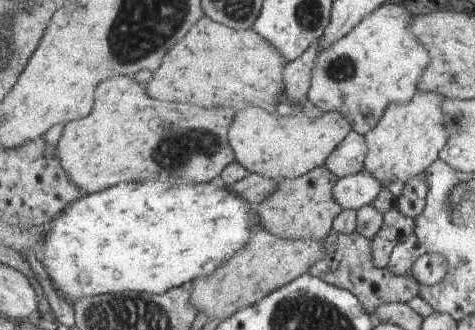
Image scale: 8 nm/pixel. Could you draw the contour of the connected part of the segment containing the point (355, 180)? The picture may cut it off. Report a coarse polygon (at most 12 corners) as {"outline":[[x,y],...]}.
{"outline":[[370,172],[342,177],[334,196],[344,209],[372,204],[383,184]]}

